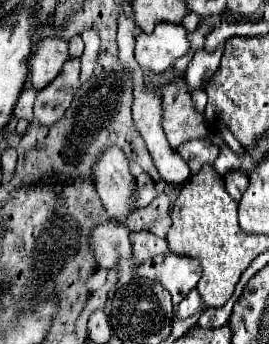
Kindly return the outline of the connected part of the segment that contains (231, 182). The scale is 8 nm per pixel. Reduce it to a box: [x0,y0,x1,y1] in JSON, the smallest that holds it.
[224,173,248,203]

